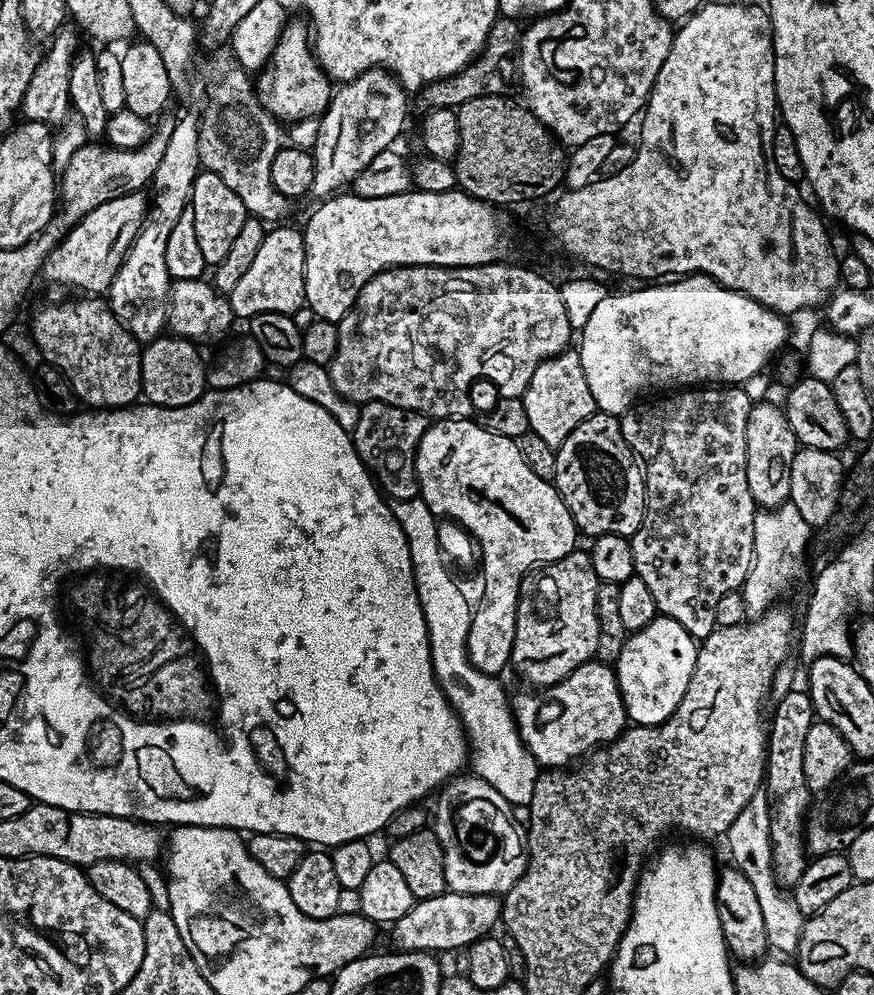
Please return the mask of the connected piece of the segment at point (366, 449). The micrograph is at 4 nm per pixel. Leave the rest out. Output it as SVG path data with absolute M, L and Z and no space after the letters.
M370 402L363 405L359 412L356 432L354 428L356 453L364 467L372 473L381 493L392 500L417 499L416 451L422 434L428 429L429 417L423 412L406 410L386 402Z

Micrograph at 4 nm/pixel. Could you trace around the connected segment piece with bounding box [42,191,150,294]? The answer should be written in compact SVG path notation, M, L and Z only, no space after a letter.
M135 191L122 194L110 202L102 202L102 206L90 210L90 214L79 220L64 235L64 241L48 255L42 269L43 279L60 288L77 288L80 294L107 293L124 255L140 233L149 207L149 197L143 191Z

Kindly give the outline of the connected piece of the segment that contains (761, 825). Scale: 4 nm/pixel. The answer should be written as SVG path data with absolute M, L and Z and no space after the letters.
M761 790L742 806L742 814L734 818L734 822L729 826L726 833L728 840L728 852L732 855L731 863L739 872L746 874L750 881L750 886L754 886L754 894L758 894L758 902L762 906L762 918L766 921L766 930L769 934L776 934L779 928L784 928L788 924L788 919L792 916L788 928L792 934L798 934L804 929L805 917L796 910L795 904L782 891L774 878L772 869L772 843L770 842L770 804L768 802L767 791Z

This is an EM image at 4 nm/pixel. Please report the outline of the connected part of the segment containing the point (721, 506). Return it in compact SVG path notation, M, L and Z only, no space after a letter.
M696 386L691 390L676 390L671 394L661 395L659 398L648 398L643 402L637 402L619 417L622 438L626 438L633 453L642 461L646 493L642 526L638 526L638 530L630 538L634 550L634 570L636 575L642 578L642 582L646 582L650 594L654 594L657 613L674 618L674 622L678 622L678 626L687 630L697 642L703 642L718 627L716 622L718 602L731 597L731 592L735 588L737 591L743 585L752 565L754 518L758 505L750 494L750 482L746 482L746 466L748 465L746 462L746 418L750 414L754 400L744 391L745 389L740 386Z

